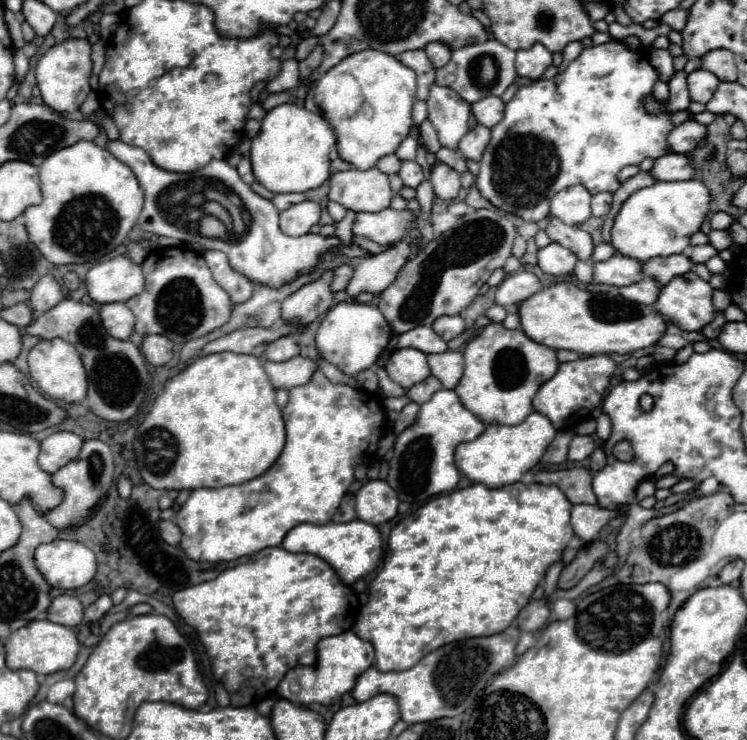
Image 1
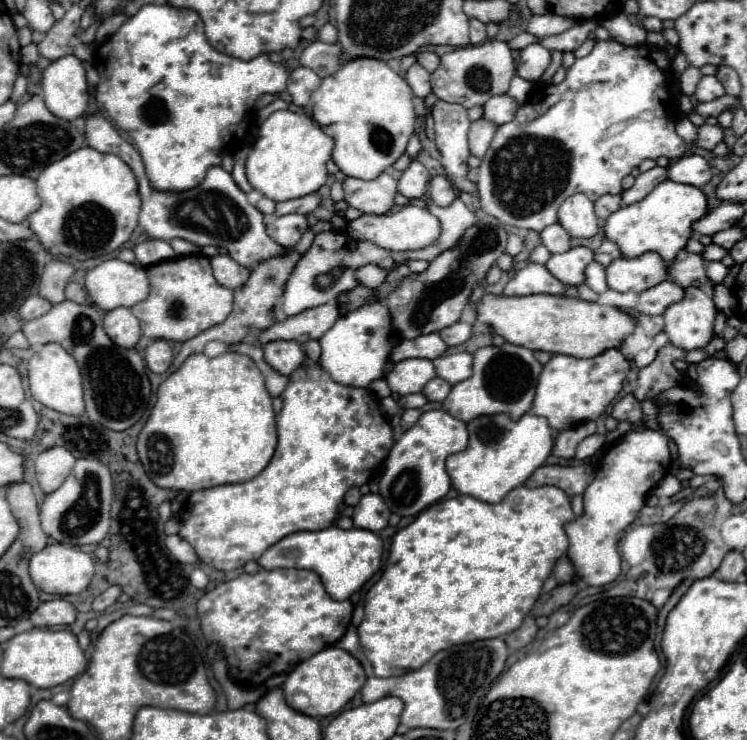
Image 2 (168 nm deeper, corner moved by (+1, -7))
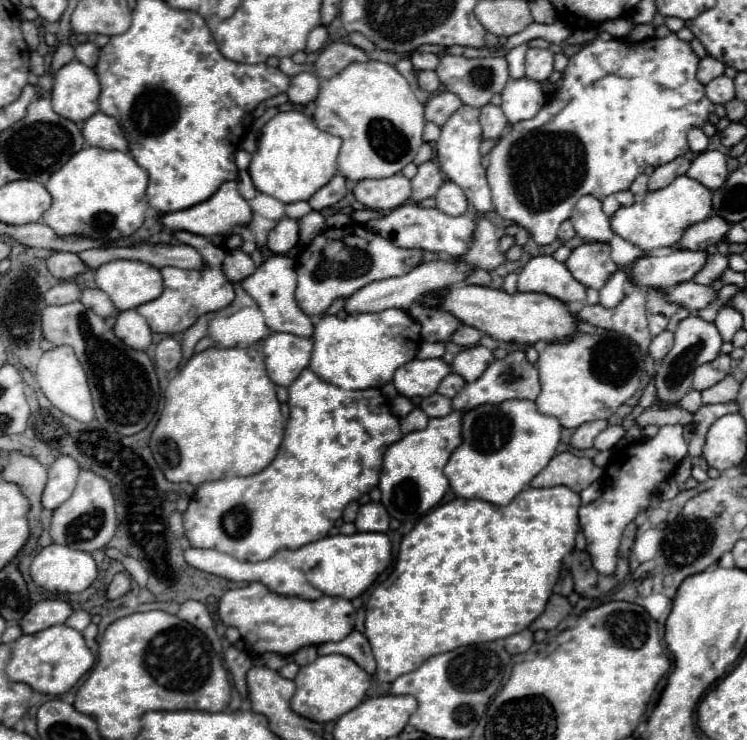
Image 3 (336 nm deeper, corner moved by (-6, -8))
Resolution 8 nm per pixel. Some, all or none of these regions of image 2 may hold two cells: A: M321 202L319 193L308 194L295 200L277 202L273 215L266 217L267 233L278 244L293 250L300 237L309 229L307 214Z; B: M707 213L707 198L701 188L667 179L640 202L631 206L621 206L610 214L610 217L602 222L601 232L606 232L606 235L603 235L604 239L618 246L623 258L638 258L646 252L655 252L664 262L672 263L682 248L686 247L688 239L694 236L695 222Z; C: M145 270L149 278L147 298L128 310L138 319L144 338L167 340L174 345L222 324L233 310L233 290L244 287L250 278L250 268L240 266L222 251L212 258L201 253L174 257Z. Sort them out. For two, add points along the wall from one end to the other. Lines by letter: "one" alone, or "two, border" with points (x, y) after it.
A: two, border (272, 215), (279, 216), (290, 212), (306, 215)
B: one
C: two, border (210, 258), (209, 261), (214, 279), (232, 291)

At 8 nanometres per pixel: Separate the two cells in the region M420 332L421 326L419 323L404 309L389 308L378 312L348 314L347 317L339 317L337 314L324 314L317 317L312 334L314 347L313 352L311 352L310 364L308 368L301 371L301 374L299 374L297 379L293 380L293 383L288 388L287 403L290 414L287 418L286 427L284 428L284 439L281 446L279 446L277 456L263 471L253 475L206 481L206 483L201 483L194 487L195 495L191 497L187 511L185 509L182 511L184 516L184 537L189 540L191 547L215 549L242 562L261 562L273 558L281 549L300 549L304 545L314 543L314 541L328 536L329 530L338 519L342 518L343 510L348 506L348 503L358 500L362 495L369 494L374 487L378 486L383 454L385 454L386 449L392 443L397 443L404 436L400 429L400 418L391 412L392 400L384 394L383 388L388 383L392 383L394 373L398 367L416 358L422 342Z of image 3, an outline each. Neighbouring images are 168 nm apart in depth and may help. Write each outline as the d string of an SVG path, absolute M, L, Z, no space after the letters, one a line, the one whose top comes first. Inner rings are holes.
M389 308L384 311L371 313L348 314L347 317L327 315L315 319L312 340L313 352L308 369L316 373L325 383L346 390L380 389L392 383L393 376L398 367L413 361L421 345L421 326L408 311L404 309Z
M304 369L288 388L290 414L275 459L253 475L206 481L194 487L195 495L187 511L182 511L184 537L193 548L215 549L242 562L261 562L273 558L281 549L300 549L328 536L348 503L378 486L383 454L404 436L400 418L391 412L391 402L383 390L339 389L325 383L311 369Z

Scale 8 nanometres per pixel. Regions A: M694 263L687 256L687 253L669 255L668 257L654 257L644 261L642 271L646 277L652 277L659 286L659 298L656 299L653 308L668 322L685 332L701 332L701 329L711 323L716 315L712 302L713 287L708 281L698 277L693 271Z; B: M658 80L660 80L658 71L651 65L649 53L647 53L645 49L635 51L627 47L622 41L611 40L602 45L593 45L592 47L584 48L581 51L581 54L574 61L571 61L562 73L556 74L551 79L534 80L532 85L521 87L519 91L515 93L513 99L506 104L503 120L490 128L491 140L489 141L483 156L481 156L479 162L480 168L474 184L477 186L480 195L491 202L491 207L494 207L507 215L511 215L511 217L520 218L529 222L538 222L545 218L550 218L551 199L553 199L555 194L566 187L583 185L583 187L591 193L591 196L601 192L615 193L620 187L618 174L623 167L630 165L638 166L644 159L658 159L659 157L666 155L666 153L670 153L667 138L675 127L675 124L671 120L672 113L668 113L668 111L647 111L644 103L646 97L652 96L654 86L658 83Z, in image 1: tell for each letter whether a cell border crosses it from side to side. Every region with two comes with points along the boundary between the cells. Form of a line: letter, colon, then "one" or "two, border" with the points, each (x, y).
A: two, border (692, 270), (674, 276), (662, 286)
B: one

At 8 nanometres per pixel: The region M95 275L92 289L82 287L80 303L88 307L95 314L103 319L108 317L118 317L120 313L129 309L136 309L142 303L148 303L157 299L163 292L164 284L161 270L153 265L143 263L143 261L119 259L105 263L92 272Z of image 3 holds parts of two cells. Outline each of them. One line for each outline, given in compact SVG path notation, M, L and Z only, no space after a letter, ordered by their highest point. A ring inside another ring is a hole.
M119 259L105 263L92 272L95 275L94 286L107 293L113 303L121 312L129 309L136 309L142 303L148 303L157 299L163 292L164 284L161 270L143 261Z
M86 286L82 287L80 303L83 303L85 307L88 307L103 319L107 319L108 317L118 317L118 315L122 313L120 309L117 309L113 300L109 298L107 293L95 286L91 287L92 289L86 289Z

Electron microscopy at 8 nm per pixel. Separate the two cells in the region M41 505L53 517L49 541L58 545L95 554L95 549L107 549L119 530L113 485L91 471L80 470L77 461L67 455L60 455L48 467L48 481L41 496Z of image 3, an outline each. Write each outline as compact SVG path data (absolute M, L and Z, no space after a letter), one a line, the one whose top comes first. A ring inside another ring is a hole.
M60 455L48 467L48 481L41 496L41 505L45 512L51 514L71 498L79 474L77 461L67 455Z
M80 470L71 498L52 511L50 517L53 519L49 529L49 535L51 535L49 541L94 554L95 549L101 549L101 547L104 547L104 550L107 549L114 534L119 530L113 485L91 471Z

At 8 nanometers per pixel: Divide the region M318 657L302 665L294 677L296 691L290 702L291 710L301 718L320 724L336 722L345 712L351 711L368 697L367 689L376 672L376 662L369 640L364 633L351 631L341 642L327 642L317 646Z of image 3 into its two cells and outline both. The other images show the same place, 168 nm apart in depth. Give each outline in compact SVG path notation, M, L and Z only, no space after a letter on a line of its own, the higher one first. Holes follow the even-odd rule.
M351 631L341 642L327 642L317 646L317 654L330 655L340 654L353 659L361 669L364 669L370 677L374 677L376 672L376 662L372 655L369 640L364 633Z
M340 654L318 656L315 661L302 665L294 677L296 691L290 702L291 710L301 718L320 724L336 722L345 712L351 711L368 697L369 683L374 683L372 677L361 669L353 659Z

